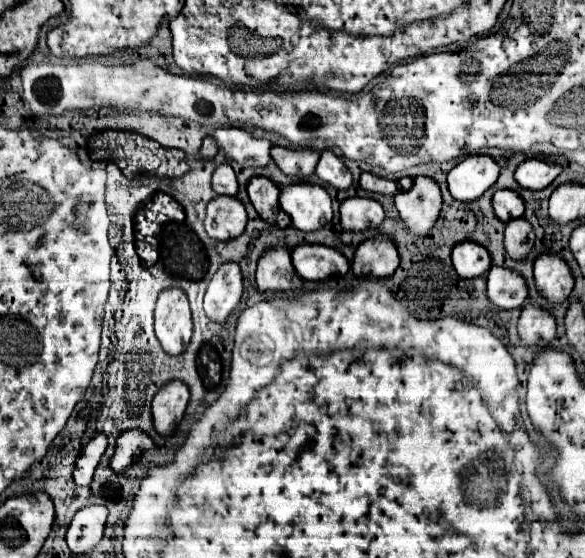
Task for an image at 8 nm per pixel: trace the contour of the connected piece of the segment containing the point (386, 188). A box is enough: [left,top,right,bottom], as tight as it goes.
[359,174,399,196]

